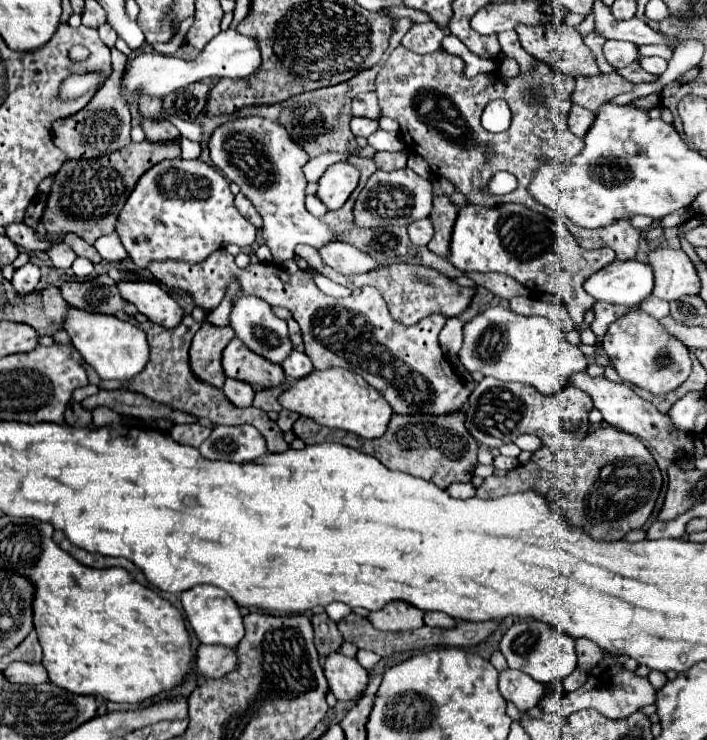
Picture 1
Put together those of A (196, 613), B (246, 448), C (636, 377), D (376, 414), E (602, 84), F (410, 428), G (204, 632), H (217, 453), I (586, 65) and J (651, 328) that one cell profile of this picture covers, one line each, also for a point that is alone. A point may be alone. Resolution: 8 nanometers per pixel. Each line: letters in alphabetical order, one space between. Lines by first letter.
A G
B H
C J
D
E
F
I

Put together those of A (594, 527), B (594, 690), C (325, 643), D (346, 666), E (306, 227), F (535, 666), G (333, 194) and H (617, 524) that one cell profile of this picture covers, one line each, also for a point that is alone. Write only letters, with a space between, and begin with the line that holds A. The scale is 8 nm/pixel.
A H
B
C
D
E
F
G

